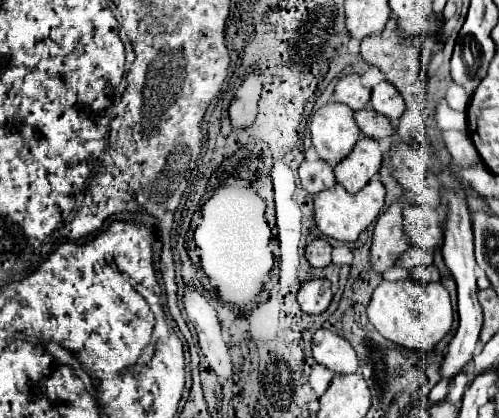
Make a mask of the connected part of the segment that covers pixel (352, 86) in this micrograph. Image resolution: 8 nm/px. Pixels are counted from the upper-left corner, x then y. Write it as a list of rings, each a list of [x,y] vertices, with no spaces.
[[[347,75],[343,79],[339,79],[339,83],[335,85],[335,93],[333,93],[333,101],[343,103],[347,107],[351,107],[353,111],[365,109],[369,103],[369,95],[371,91],[367,87],[361,85],[359,75]]]

